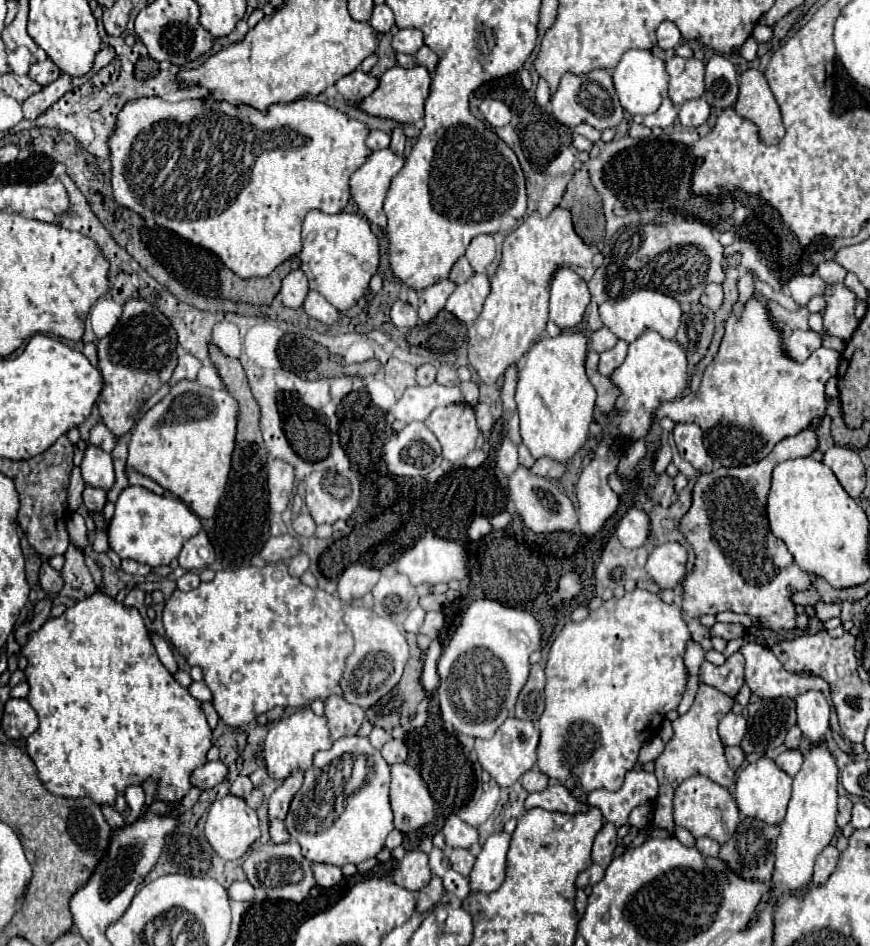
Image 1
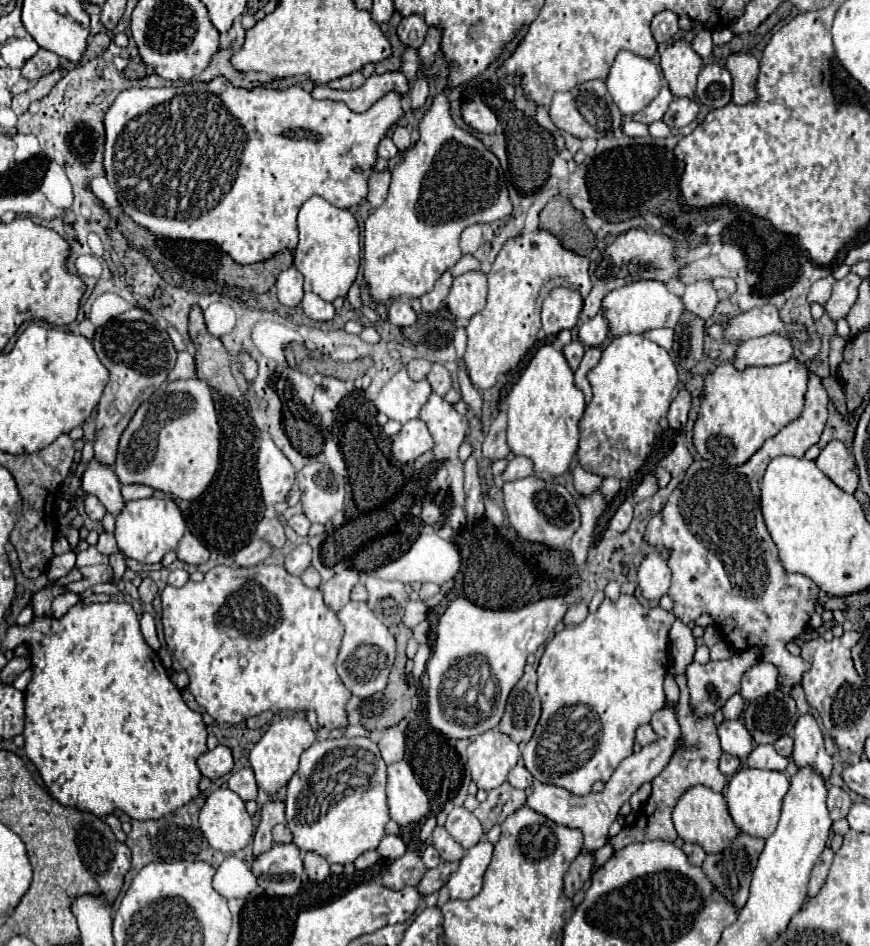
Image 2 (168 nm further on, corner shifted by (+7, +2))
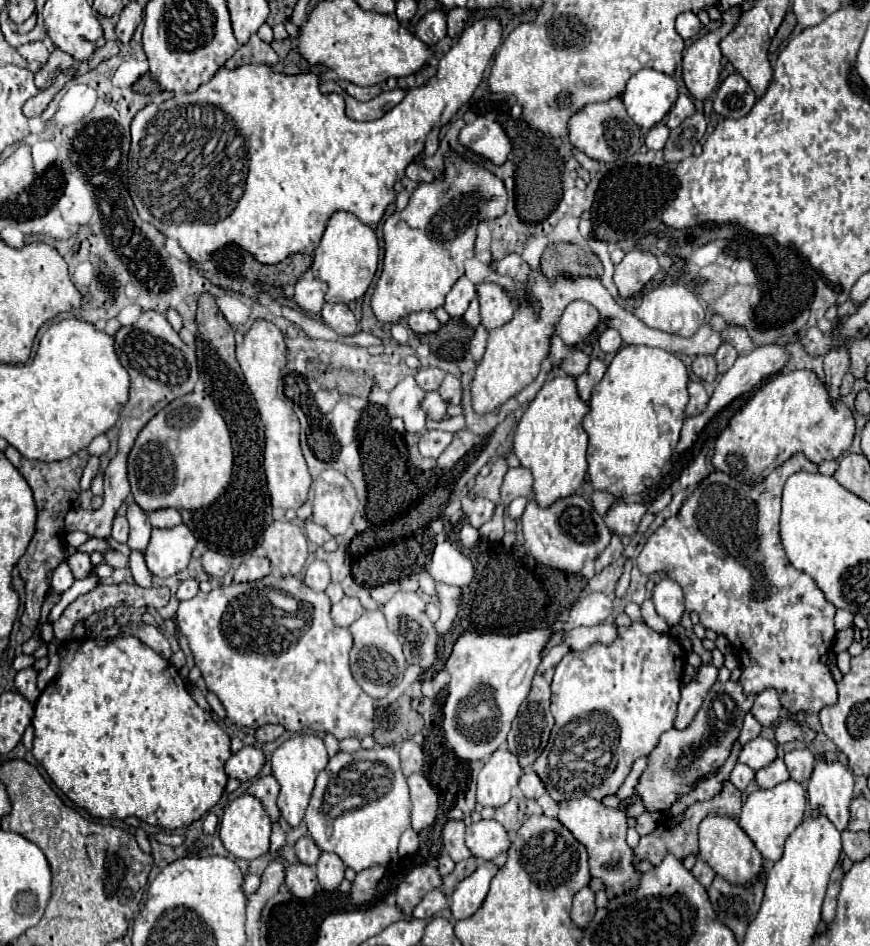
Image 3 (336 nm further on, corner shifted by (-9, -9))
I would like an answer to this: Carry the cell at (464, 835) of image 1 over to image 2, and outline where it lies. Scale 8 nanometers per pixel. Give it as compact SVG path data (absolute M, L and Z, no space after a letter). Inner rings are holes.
M458 806L448 814L444 828L466 850L472 848L484 834L480 820L472 812L468 812L466 808L458 808Z

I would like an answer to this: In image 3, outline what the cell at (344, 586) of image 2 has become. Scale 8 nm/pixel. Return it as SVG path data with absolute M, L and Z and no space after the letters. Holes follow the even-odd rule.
M344 597L340 603L332 605L332 619L340 627L350 627L362 613L364 607L356 597Z

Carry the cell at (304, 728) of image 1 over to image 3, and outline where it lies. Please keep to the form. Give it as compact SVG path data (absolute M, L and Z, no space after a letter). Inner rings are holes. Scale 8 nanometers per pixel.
M296 735L296 737L290 737L288 741L284 741L272 753L270 763L272 763L272 775L280 783L280 795L278 795L280 813L292 827L298 827L302 817L304 817L304 811L308 807L308 799L312 795L316 775L328 763L324 741L322 741L320 735Z

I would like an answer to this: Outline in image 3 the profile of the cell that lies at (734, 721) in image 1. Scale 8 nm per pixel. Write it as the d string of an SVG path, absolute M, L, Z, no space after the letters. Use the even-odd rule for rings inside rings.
M756 737L752 741L748 741L742 751L740 751L740 757L738 761L752 767L754 771L770 765L774 759L778 757L778 747L770 741L770 739L764 739L764 737Z

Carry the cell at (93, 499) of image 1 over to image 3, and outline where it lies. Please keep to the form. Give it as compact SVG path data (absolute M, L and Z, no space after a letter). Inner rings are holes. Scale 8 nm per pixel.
M116 515L114 517L114 523L112 523L112 535L110 535L114 541L120 541L120 543L126 543L128 539L128 521L124 515Z

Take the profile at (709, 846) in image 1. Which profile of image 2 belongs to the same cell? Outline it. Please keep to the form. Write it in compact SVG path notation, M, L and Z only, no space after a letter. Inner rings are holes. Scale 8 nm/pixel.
M684 844L682 850L684 850L684 854L688 856L688 862L690 862L692 866L702 866L702 862L704 862L704 858L706 858L706 852L704 852L700 846L696 846L696 844Z

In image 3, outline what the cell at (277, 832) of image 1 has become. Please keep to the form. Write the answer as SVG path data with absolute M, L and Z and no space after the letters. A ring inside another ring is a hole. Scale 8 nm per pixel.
M302 837L296 841L296 857L300 863L306 863L310 867L316 865L316 861L320 857L320 849L312 841L312 837Z

